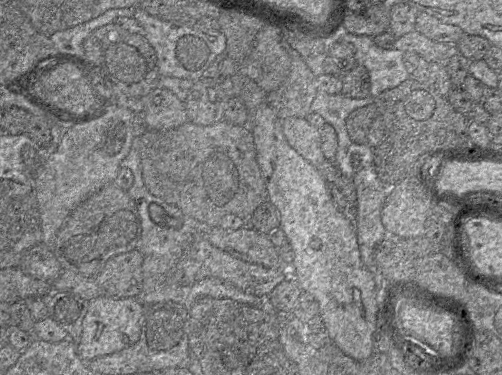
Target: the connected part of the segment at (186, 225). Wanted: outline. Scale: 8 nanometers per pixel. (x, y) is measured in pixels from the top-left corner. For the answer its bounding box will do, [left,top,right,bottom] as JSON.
[122,137,278,312]

